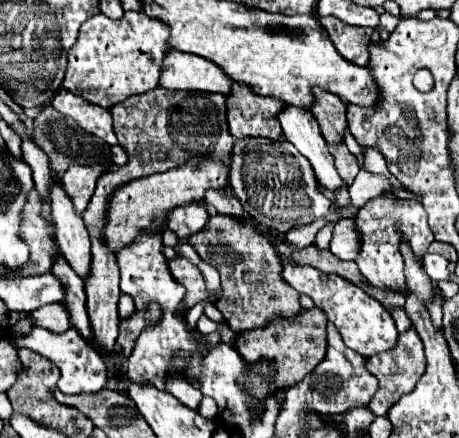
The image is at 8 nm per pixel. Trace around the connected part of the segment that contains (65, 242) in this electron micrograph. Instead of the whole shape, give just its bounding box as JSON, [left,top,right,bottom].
[51,183,91,281]

